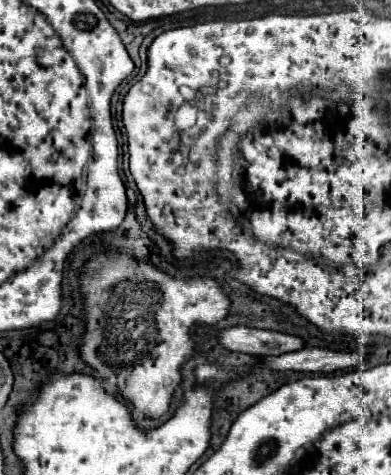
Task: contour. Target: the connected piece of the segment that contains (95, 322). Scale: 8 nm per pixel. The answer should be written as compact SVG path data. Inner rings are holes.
M102 254L92 258L86 266L86 280L80 278L86 298L86 334L80 352L84 360L96 370L98 380L108 390L118 390L130 398L134 406L150 418L168 418L170 398L180 386L180 366L194 354L192 334L196 326L210 326L226 318L230 300L222 294L212 278L174 280L148 262L132 260L126 254Z

